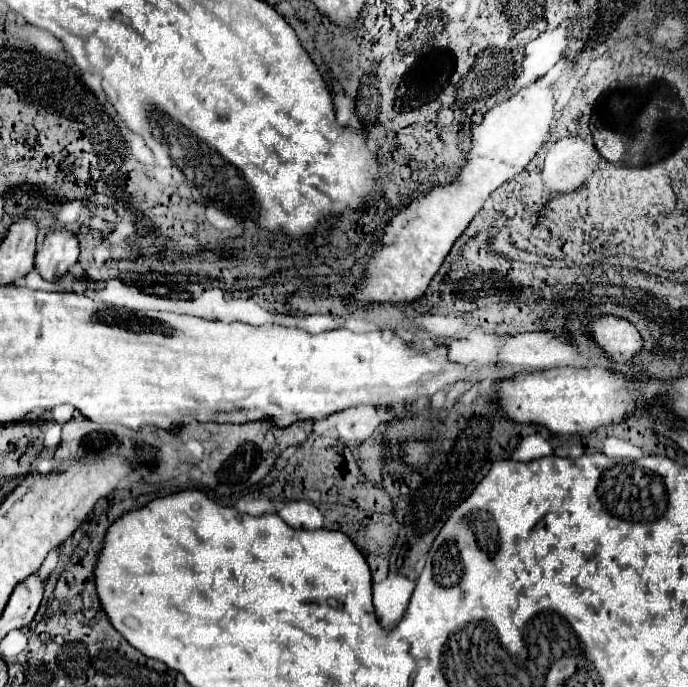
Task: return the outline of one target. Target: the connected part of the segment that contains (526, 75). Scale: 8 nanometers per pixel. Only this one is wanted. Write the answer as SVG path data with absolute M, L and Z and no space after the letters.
M564 22L558 28L554 28L552 32L538 36L524 48L522 72L506 88L508 96L512 96L512 92L516 92L518 88L534 84L538 78L546 76L546 72L562 58L562 52L568 44L568 28L570 26L572 26L570 22Z

